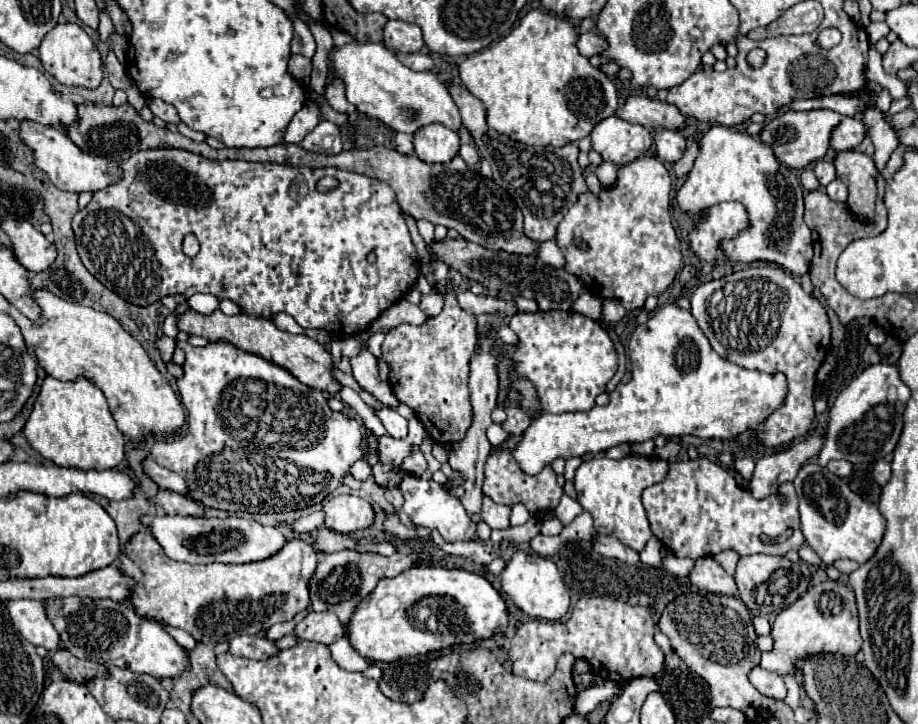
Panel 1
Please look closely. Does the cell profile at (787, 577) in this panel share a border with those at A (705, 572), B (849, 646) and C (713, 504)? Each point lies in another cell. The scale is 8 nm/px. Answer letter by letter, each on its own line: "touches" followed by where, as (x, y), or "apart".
A: touches (735, 583)
B: touches (796, 599)
C: touches (763, 553)

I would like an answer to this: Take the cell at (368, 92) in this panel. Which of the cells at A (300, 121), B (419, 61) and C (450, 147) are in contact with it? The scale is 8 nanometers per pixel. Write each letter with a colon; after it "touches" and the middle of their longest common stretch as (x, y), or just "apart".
A: apart
B: touches (409, 67)
C: touches (439, 123)

